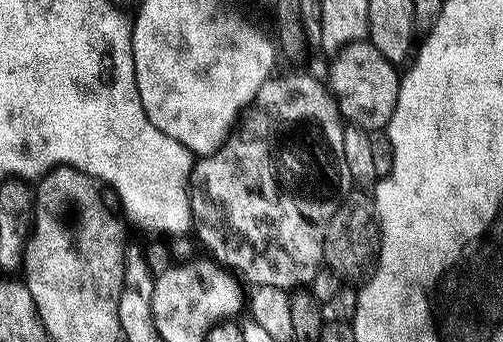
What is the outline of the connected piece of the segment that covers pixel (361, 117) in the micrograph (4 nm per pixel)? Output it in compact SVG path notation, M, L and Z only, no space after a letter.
M368 39L356 40L341 49L332 57L333 65L329 68L328 87L333 99L337 101L337 109L342 117L352 125L364 129L365 132L388 129L391 118L395 114L397 95L401 89L398 69Z

